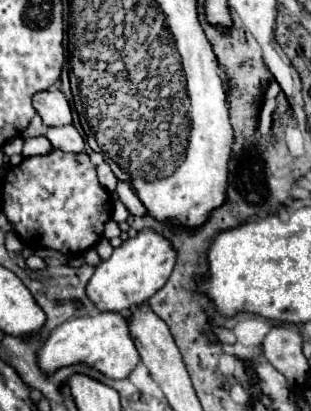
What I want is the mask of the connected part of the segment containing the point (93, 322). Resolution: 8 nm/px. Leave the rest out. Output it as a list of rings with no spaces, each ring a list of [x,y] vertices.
[[[101,312],[97,316],[69,318],[61,326],[53,328],[45,344],[37,350],[39,370],[47,376],[53,376],[65,366],[85,364],[93,370],[99,370],[107,378],[119,380],[127,378],[139,362],[141,358],[137,356],[137,348],[129,344],[129,336],[125,336],[125,320],[121,320],[119,312]]]

